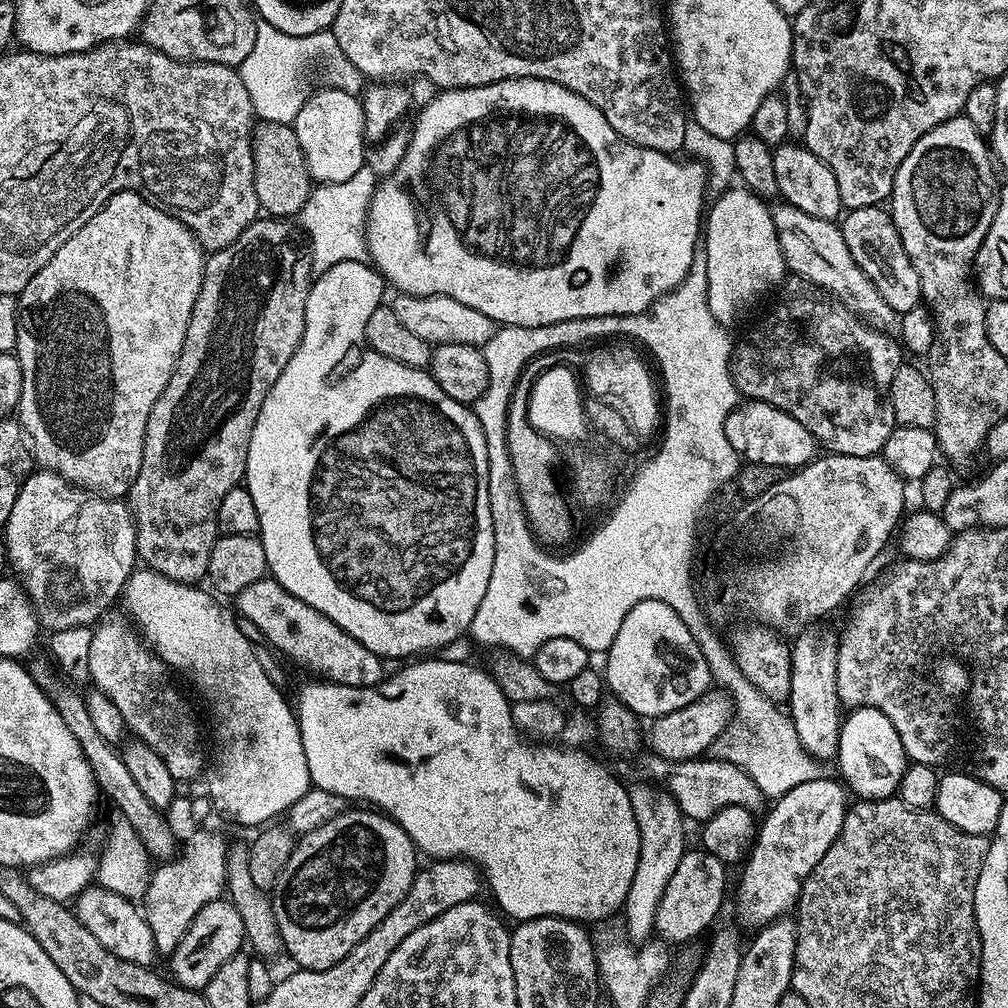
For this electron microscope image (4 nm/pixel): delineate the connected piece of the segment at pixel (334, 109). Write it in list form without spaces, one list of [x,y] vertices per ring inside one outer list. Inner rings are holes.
[[[321,88],[321,92],[312,92],[307,97],[302,110],[298,110],[294,127],[313,181],[316,184],[337,184],[365,171],[364,105],[359,95],[341,88]]]

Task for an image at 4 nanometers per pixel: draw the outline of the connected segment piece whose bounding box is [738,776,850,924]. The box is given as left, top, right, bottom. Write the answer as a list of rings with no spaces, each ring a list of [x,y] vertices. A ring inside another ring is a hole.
[[[819,776],[795,786],[775,799],[761,828],[759,825],[743,865],[745,868],[738,892],[752,905],[761,923],[777,920],[796,906],[805,878],[813,872],[814,866],[822,860],[841,832],[850,806],[850,794],[847,787],[839,779],[836,780]]]

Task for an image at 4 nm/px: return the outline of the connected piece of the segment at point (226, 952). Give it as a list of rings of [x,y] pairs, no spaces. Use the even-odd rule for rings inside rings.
[[[221,898],[202,906],[198,914],[194,914],[194,922],[186,930],[182,942],[170,954],[172,972],[175,983],[184,988],[203,990],[206,982],[214,978],[214,973],[230,958],[245,947],[245,934],[242,917],[228,898]]]

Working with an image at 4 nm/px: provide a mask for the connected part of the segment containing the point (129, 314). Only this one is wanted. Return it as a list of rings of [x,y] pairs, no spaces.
[[[119,192],[111,196],[102,206],[102,210],[98,210],[98,214],[94,214],[94,218],[90,218],[90,222],[86,222],[86,226],[82,226],[82,230],[78,230],[74,238],[66,241],[58,254],[54,254],[54,258],[50,258],[50,262],[46,262],[46,266],[42,266],[42,270],[38,270],[38,274],[34,274],[34,278],[30,278],[30,282],[18,293],[20,325],[15,353],[18,362],[22,362],[22,398],[18,419],[35,463],[41,469],[56,472],[70,483],[99,492],[101,496],[124,498],[131,493],[138,478],[138,470],[142,470],[146,422],[150,422],[150,410],[154,402],[158,402],[162,390],[166,390],[176,369],[182,342],[186,338],[186,326],[190,326],[190,314],[202,286],[205,259],[206,253],[196,236],[185,224],[178,222],[178,218],[158,210],[158,206],[154,206],[137,192]]]

